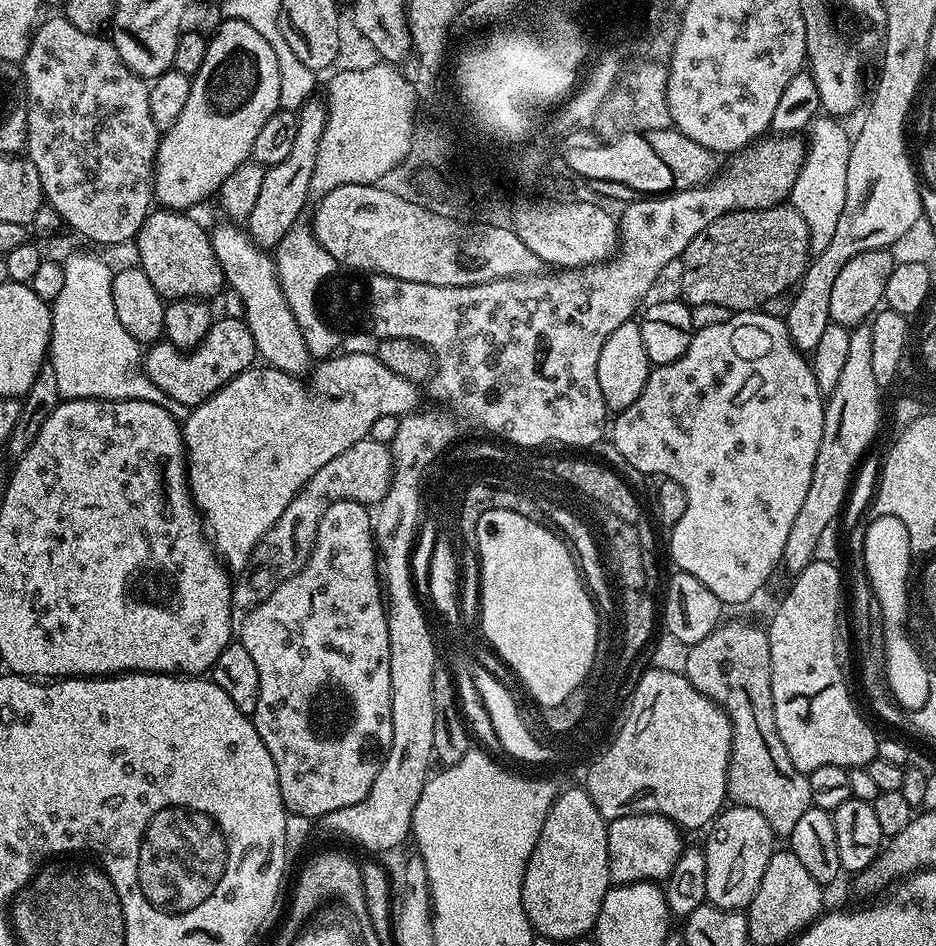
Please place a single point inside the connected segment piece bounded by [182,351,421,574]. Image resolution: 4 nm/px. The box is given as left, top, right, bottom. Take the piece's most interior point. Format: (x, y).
(251, 447)

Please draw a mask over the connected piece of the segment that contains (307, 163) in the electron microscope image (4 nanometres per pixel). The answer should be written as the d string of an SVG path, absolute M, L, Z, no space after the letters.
M319 99L307 100L298 113L298 135L294 138L294 150L278 166L267 169L262 178L262 191L254 202L254 210L250 210L250 218L246 222L246 231L255 244L265 250L272 250L282 242L283 236L302 220L304 207L308 198L313 195L311 179L314 173L314 162L317 161L319 142L322 141L326 128L328 109Z

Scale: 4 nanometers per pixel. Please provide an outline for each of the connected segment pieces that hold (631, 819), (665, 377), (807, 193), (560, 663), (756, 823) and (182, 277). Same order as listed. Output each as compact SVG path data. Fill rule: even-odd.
M658 814L623 816L611 821L608 826L608 861L612 884L667 880L670 870L674 870L674 862L678 862L682 851L680 835L681 829L673 820Z
M753 310L750 312L737 312L729 315L729 320L724 320L721 324L708 324L705 328L697 327L692 333L692 341L690 346L686 346L686 354L682 354L682 358L678 358L669 364L655 365L648 373L648 381L646 386L642 386L642 394L638 394L638 399L630 402L630 406L626 406L626 410L615 413L614 419L610 424L610 440L612 436L612 444L616 447L616 452L633 468L636 472L657 472L657 477L667 478L678 482L678 486L682 486L682 490L686 490L686 514L682 514L682 518L678 518L676 524L671 525L670 532L672 537L668 540L668 552L672 555L672 560L676 563L675 567L681 572L690 574L694 578L698 578L698 582L702 582L702 586L706 586L706 590L710 590L710 594L714 594L720 599L721 605L728 604L744 604L747 600L752 600L756 596L756 591L767 582L772 576L772 571L777 567L781 567L784 559L784 551L786 550L786 538L790 534L794 523L794 517L798 515L798 510L802 510L802 502L806 498L806 493L810 490L810 478L814 478L814 458L818 458L818 446L822 442L822 422L824 421L824 405L825 397L820 395L818 390L818 382L812 373L811 363L805 358L805 355L795 348L792 339L788 333L788 325L783 319L780 320L776 316L771 316L768 310Z
M817 118L810 125L810 154L805 155L804 165L796 179L794 207L808 227L808 247L813 253L826 250L838 218L842 218L842 206L846 206L846 166L850 166L852 136L836 118Z
M487 510L483 514L483 518L477 525L475 547L479 557L479 597L481 604L481 626L479 631L491 645L493 651L515 672L523 691L528 691L537 700L538 705L553 708L558 702L570 698L585 683L591 669L591 663L594 662L596 638L599 634L597 607L589 589L586 587L586 581L577 561L574 559L569 545L551 527L538 521L532 521L520 514L512 513L510 510Z
M728 806L712 821L707 829L708 841L702 844L706 854L706 901L709 904L726 910L744 910L754 898L758 886L762 882L762 874L766 874L766 866L770 866L770 858L774 851L774 833L770 822L758 814L758 810Z
M163 206L149 211L138 230L134 247L140 255L138 266L165 301L219 297L225 287L224 271L214 254L209 229L204 229L187 211Z

